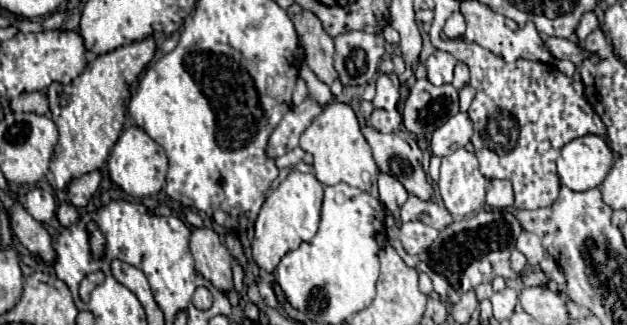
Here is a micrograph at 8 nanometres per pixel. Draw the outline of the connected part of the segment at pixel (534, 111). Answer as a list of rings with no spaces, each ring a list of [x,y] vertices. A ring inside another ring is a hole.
[[[430,39],[437,50],[452,53],[470,69],[476,97],[468,109],[474,123],[472,145],[486,179],[508,179],[514,187],[514,209],[540,209],[558,199],[556,159],[560,149],[582,135],[606,135],[606,125],[586,101],[582,81],[560,73],[554,65],[518,59],[506,63],[488,49],[464,39]]]

